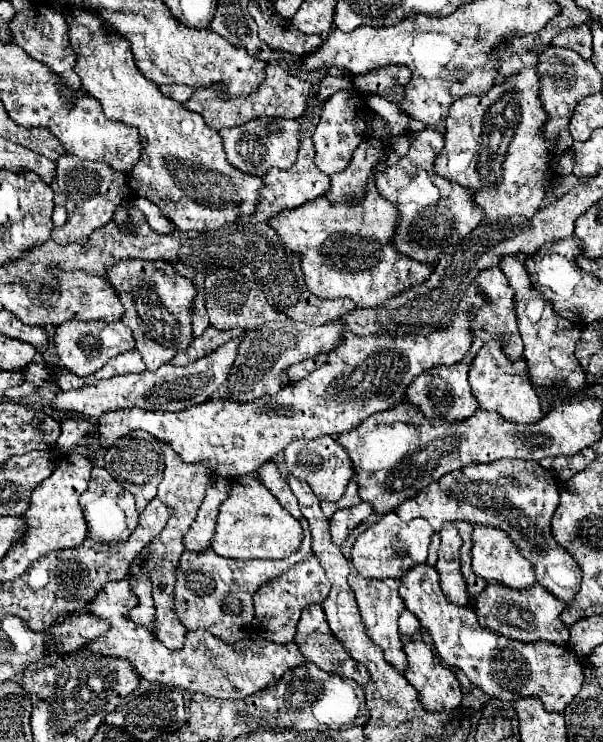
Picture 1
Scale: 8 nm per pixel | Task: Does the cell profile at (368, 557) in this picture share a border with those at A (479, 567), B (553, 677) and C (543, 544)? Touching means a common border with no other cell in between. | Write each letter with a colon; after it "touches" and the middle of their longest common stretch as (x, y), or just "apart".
A: apart
B: touches (409, 569)
C: touches (415, 518)

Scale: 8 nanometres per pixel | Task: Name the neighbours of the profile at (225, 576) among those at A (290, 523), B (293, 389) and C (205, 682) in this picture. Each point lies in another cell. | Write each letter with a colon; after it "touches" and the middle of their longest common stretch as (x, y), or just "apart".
A: touches (291, 516)
B: touches (262, 464)
C: touches (220, 638)

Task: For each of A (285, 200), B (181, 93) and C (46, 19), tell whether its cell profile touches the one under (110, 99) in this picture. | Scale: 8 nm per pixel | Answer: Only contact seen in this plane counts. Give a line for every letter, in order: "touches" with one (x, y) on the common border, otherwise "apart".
A: touches (257, 203)
B: touches (168, 96)
C: touches (68, 40)

